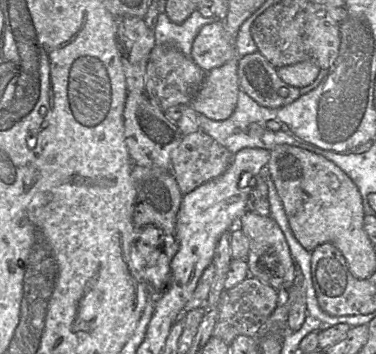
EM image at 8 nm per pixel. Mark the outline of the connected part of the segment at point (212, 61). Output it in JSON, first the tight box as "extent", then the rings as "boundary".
{"extent":[191,20,235,73],"boundary":[[[217,20],[201,28],[193,42],[191,58],[208,73],[224,65],[234,54],[235,48],[229,42],[225,23]]]}

